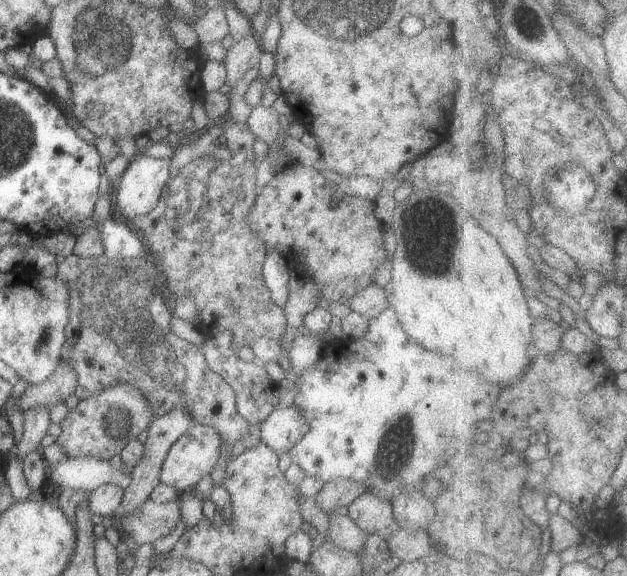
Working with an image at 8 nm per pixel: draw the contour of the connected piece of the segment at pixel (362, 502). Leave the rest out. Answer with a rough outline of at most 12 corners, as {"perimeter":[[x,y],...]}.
{"perimeter":[[370,491],[347,506],[351,521],[388,540],[400,529],[391,502]]}

